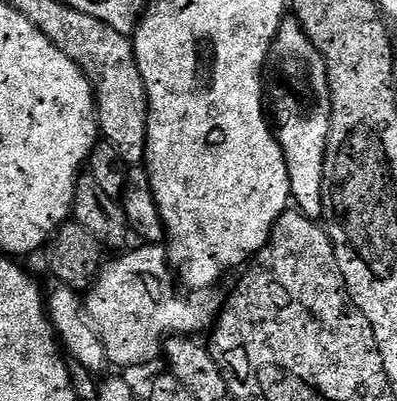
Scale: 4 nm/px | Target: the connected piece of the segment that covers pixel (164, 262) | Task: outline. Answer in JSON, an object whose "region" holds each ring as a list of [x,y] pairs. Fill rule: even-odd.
{"region":[[[139,246],[125,250],[119,257],[112,257],[112,260],[109,258],[97,272],[95,282],[86,295],[86,306],[92,324],[96,326],[96,332],[99,333],[108,354],[108,362],[113,368],[144,367],[156,358],[159,360],[162,355],[162,341],[173,335],[196,337],[201,334],[199,331],[207,332],[215,324],[222,310],[222,299],[215,295],[215,290],[189,290],[187,293],[183,290],[176,291],[178,279],[169,264],[168,252],[163,246]]]}

